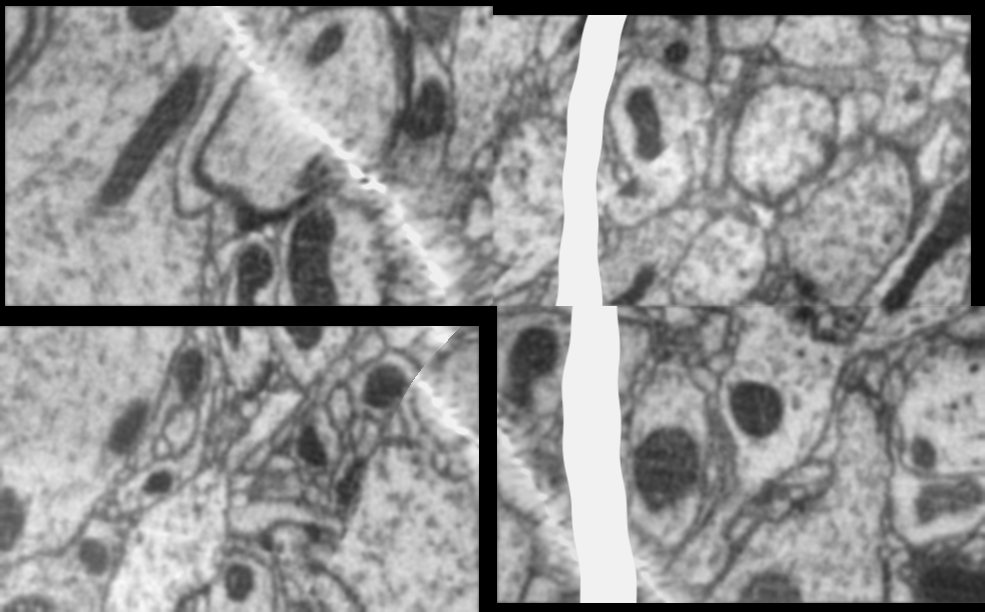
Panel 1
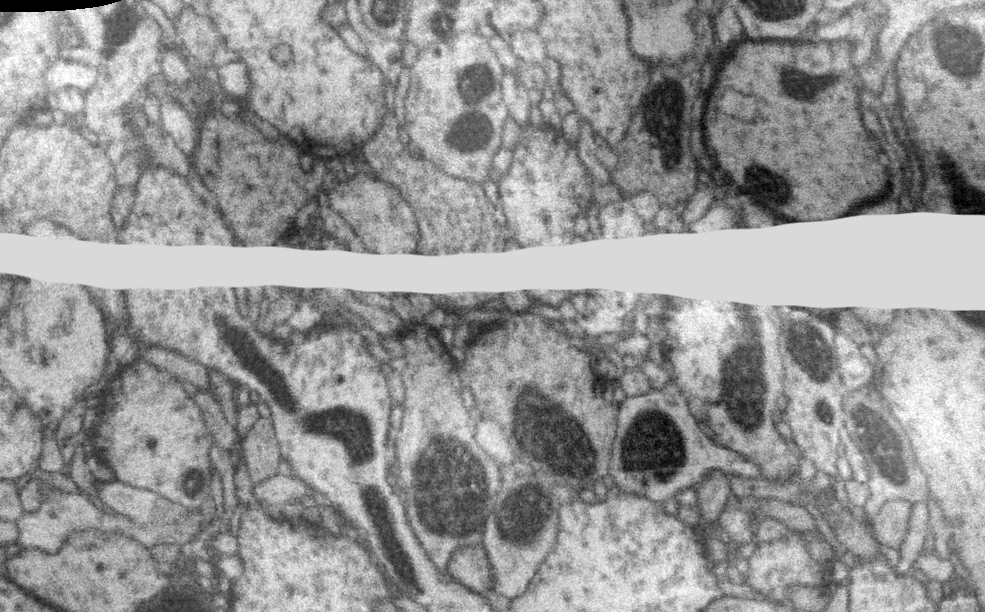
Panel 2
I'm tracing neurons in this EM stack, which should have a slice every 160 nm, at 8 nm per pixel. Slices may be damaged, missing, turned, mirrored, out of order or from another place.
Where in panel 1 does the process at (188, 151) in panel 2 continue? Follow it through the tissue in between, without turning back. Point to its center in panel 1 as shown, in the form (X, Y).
(928, 161)

